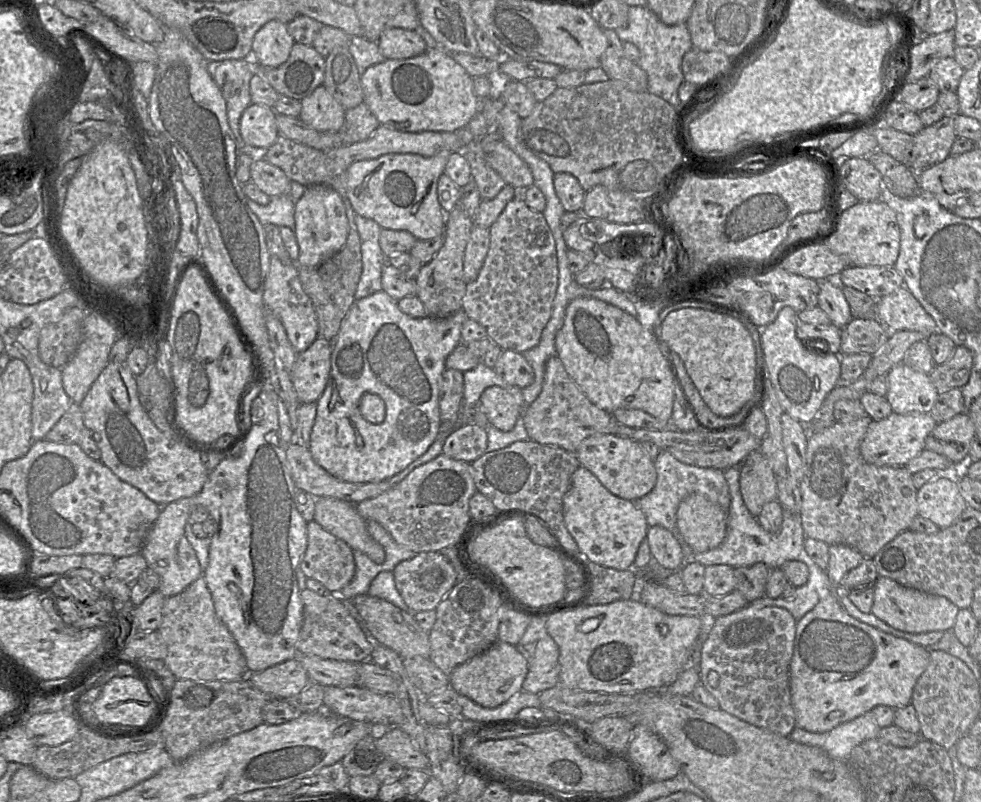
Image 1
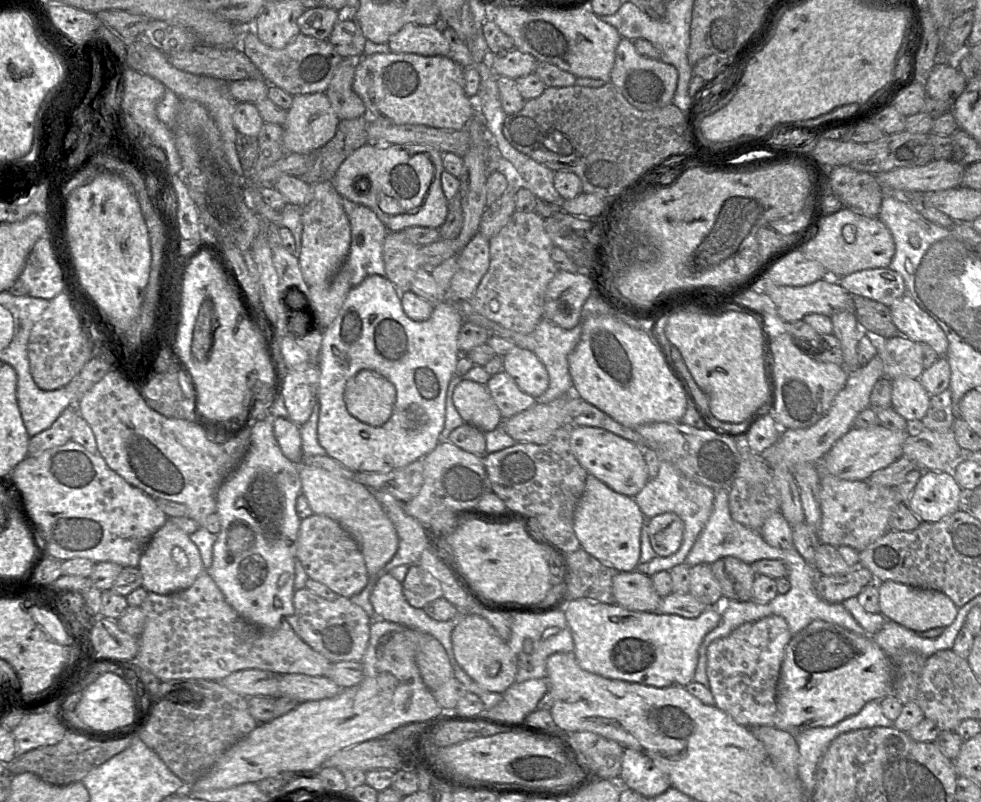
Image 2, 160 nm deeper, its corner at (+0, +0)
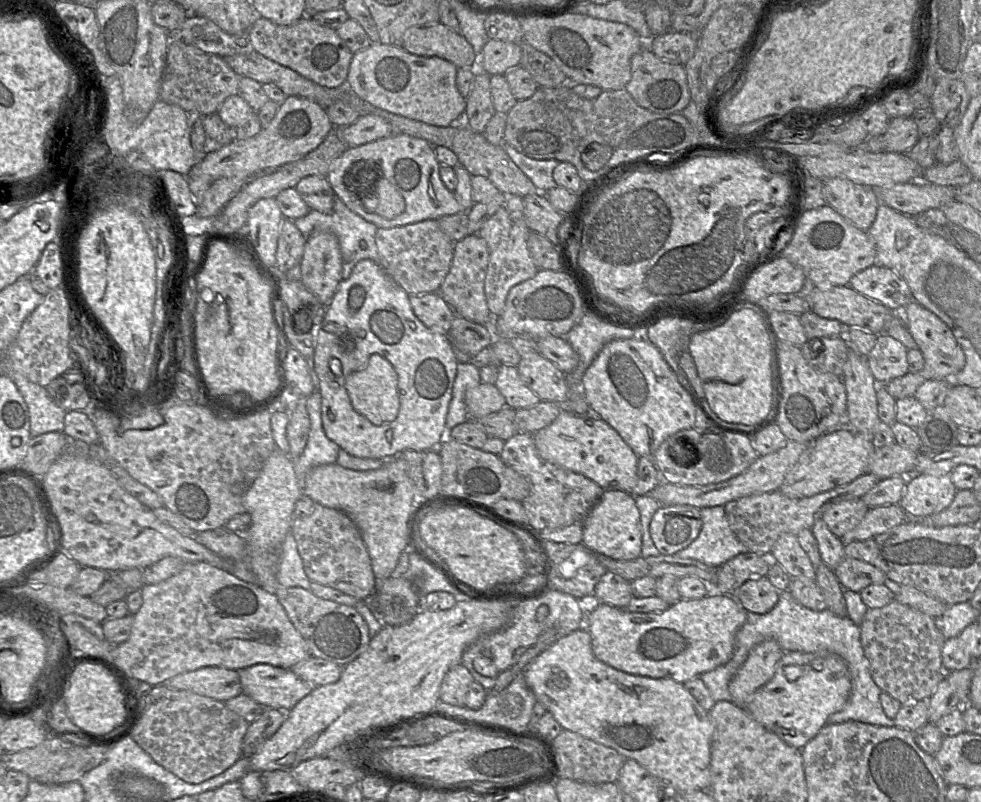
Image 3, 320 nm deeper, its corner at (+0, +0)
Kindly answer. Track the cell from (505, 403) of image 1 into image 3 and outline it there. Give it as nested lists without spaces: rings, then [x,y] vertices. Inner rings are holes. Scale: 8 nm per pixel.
[[[500,364],[494,386],[504,396],[506,406],[512,409],[523,409],[541,402],[541,399],[520,379],[515,366]]]

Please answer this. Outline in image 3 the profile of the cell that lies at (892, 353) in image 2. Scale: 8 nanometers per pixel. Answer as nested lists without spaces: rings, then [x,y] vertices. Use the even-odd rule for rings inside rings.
[[[879,334],[866,360],[880,385],[909,373],[907,355],[908,348],[900,341],[887,334]]]

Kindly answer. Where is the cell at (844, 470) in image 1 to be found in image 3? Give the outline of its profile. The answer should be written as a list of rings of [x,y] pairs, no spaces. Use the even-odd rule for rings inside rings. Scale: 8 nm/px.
[[[861,498],[841,501],[826,509],[822,519],[829,530],[841,538],[862,521],[869,509]]]

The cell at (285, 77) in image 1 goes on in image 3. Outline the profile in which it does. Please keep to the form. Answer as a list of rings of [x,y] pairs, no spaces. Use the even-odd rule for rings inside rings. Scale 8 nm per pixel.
[[[256,15],[247,33],[254,50],[264,57],[321,86],[335,88],[346,85],[353,53],[340,39],[336,30],[319,24],[312,17],[304,16],[290,25],[278,25]]]

